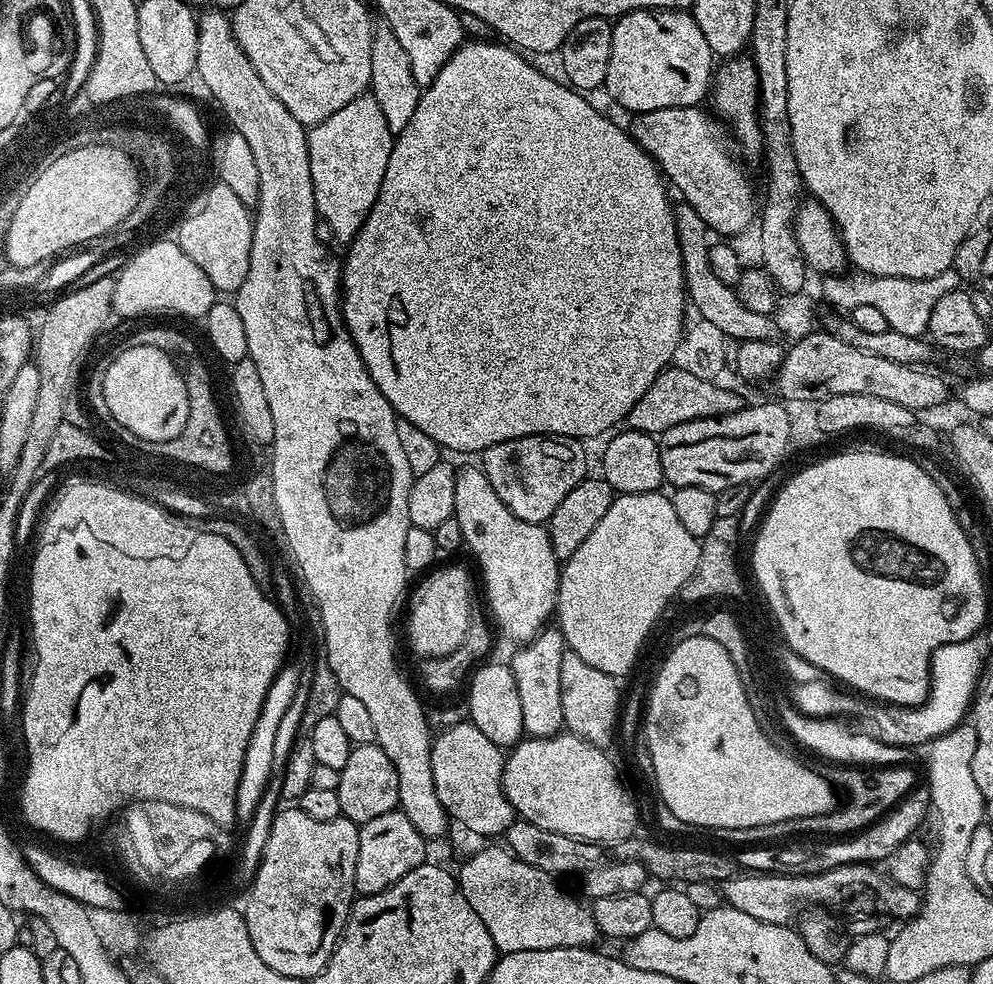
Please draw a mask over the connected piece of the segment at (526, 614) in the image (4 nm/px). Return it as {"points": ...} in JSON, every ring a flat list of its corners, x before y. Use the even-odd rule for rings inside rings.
{"points":[[480,466,461,467,457,471,454,515,458,526,462,526,462,538,467,551,472,551,480,567,484,592,488,595,486,608,495,627,498,632,500,627,501,634,513,640,513,645,527,644,553,619,560,589,562,564,554,554,554,546,550,546,547,527,534,522,522,522,522,518,514,515,502,498,498,498,494,486,490,486,490,478,486,478]]}

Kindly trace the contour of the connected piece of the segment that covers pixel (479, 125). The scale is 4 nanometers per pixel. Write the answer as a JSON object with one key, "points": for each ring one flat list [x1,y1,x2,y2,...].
{"points":[[473,39,473,40,472,40,472,41,471,41,471,42,465,42,465,43,463,43,463,44,461,44,461,46,460,46,460,48,459,48,459,49,458,49,458,50,457,50,457,52,456,52,456,53,455,53,455,54,454,54,454,55,453,55,453,56,452,56,452,57,450,57,450,58,449,58,449,60,448,60,448,61,447,61,447,62,446,62,446,66,442,66,442,70,438,70,438,78,434,78,434,82,433,82,433,83,432,83,432,84,429,84,429,85,427,85,427,87,425,87,425,88,424,88,424,89,423,89,423,91,421,91,421,93,420,93,420,101,419,101,419,102,418,102,418,106,417,106,417,107,416,107,416,109,415,109,415,110,414,110,414,114,413,114,413,116,411,116,411,117,410,117,410,122,409,122,409,123,407,123,407,125,406,125,406,130,402,130,402,131,401,131,401,132,399,132,399,134,398,134,398,135,397,135,397,136,396,136,396,137,395,137,395,139,393,139,393,141,392,141,392,149,391,149,391,150,390,150,390,162,386,162,386,174,385,174,385,175,384,175,384,177,383,177,383,178,382,178,382,186,381,186,381,187,380,187,380,189,379,189,379,190,378,190,378,198,377,198,377,199,376,199,376,201,375,201,375,202,374,202,374,206,373,206,373,207,372,207,372,209,371,209,371,210,370,210,370,214,369,214,369,215,368,215,368,217,367,217,367,218,366,218,366,222,365,222,365,223,364,223,364,224,363,224,363,226,362,226,362,227,360,227,360,229,359,229,359,230,358,230,358,234,357,234,357,235,356,235,356,237,354,237,354,239,352,239,352,243,351,243,351,244,349,244,349,245,347,245,347,248,346,248,346,252,348,252,348,257,346,257,346,258,345,258,345,257,343,257,343,260,342,260,342,311,343,311,343,314,344,314,344,325,345,325,345,326,347,326,347,328,348,328,348,333,349,333,349,334,350,334,350,338,351,338,351,339,352,339,352,341,353,341,353,342,354,342,354,346,355,346,355,347,356,347,356,349,357,349,357,350,358,350,358,354,359,354,359,355,360,355,360,357,361,357,361,358,362,358,362,362,363,362,363,363,364,363,364,365,365,365,365,366,366,366,366,370,367,370,367,371,368,371,368,373,369,373,369,374,370,374,370,378,372,378,372,379,373,379,373,380,374,380,374,382,375,382,375,383,376,383,376,385,377,385,377,386,378,386,378,390,382,390,382,394,383,394,383,395,384,395,384,397,385,397,385,398,386,398,386,402,390,402,390,406,391,406,391,407,392,407,392,409,394,409,394,411,396,411,396,414,397,414,397,417,399,417,399,419,402,419,402,420,405,420,405,421,406,421,406,422,410,422,410,423,411,423,411,424,413,424,413,425,414,425,414,426,418,426,418,430,422,430,422,431,423,431,423,433,425,433,425,434,430,434,430,438,434,438,434,442,435,442,435,443,436,443,436,444,439,444,439,445,440,445,440,447,441,447,441,449,444,449,444,450,447,450,447,451,448,451,448,448,449,448,449,450,450,450,450,451,452,451,452,452,476,452,476,454,482,454,482,453,484,453,484,451,486,451,486,450,487,450,487,449,488,449,488,448,489,448,489,447,490,447,490,446,498,446,498,442,506,442,506,441,507,441,507,440,513,440,513,439,514,439,514,438,526,438,526,437,527,437,527,436,574,436,574,437,577,437,577,438,585,438,585,437,584,437,584,436,600,436,600,435,602,435,602,434,603,434,603,432,608,432,608,431,609,431,609,432,608,432,608,433,611,433,611,432,612,432,612,431,613,431,613,429,615,429,615,428,616,428,616,427,617,427,617,425,616,425,616,426,615,426,615,424,616,424,616,423,618,423,618,422,619,422,619,420,620,420,620,423,621,423,621,422,624,422,624,421,627,421,627,418,628,418,628,411,630,411,630,409,631,409,631,408,632,408,632,407,633,407,633,406,634,406,634,402,638,402,638,398,642,398,642,394,646,394,646,390,647,390,647,389,648,389,648,387,649,387,649,386,650,386,650,382,654,382,654,378,658,378,658,374,659,374,659,373,660,373,660,372,663,372,663,371,664,371,664,369,665,369,665,368,667,368,667,367,669,367,669,365,671,365,671,364,672,364,672,363,673,363,673,361,672,361,672,355,673,355,673,354,674,354,674,352,675,352,675,347,676,347,676,346,678,346,678,344,679,344,679,343,680,343,680,341,681,341,681,340,682,340,682,339,683,339,683,337,684,337,684,332,685,332,685,327,686,327,686,319,685,319,685,320,684,320,684,306,685,306,685,308,686,308,686,293,685,293,685,281,684,281,684,270,683,270,683,260,682,260,682,258,681,258,681,257,680,257,680,248,679,248,679,238,678,238,678,234,677,234,677,233,676,233,676,228,675,228,675,218,674,218,674,214,673,214,673,205,674,205,674,204,673,204,673,201,672,201,672,200,670,200,670,201,668,201,668,192,669,192,669,193,670,193,670,188,669,188,669,185,668,185,668,184,667,184,667,183,666,183,666,180,665,180,665,177,664,177,664,176,663,176,663,175,662,175,662,173,661,173,661,170,660,170,660,166,659,166,659,165,658,165,658,164,655,164,655,163,654,163,654,161,652,161,652,156,651,156,651,154,650,154,650,153,649,153,649,152,647,152,647,151,646,151,646,150,642,150,642,146,638,146,638,142,637,142,637,141,636,141,636,139,635,139,635,138,633,138,633,137,632,137,632,135,630,135,630,134,629,134,629,133,628,133,628,132,627,132,627,131,625,131,625,129,624,129,624,132,623,132,623,130,622,130,622,129,620,129,620,128,619,128,619,126,618,126,618,125,616,125,616,124,615,124,615,122,614,122,614,121,612,121,612,120,611,120,611,118,610,118,610,117,608,117,608,116,603,116,603,114,602,114,602,113,600,113,600,112,599,112,599,110,598,110,598,109,596,109,596,108,595,108,595,106,594,106,594,105,592,105,592,104,591,104,591,102,590,102,590,101,588,101,588,100,591,100,591,99,589,99,589,97,588,97,588,96,587,96,587,95,584,95,584,94,581,94,581,93,580,93,580,92,579,92,579,91,577,91,577,89,575,89,575,88,573,88,573,87,571,87,571,86,569,86,569,85,568,85,568,84,567,84,567,83,564,83,564,82,561,82,561,81,560,81,560,80,559,80,559,79,557,79,557,80,558,80,558,81,556,81,556,80,555,80,555,78,554,78,554,77,552,77,552,76,547,76,547,74,546,74,546,73,544,73,544,72,539,72,539,70,538,70,538,69,536,69,536,68,535,68,535,66,534,66,534,65,532,65,532,64,531,64,531,62,530,62,530,61,528,61,528,60,531,60,531,59,529,59,529,57,528,57,528,56,527,56,527,55,524,55,524,54,521,54,521,53,520,53,520,52,519,52,519,51,517,51,517,49,516,49,516,48,515,48,515,47,512,47,512,46,509,46,509,45,508,45,508,44,507,44,507,43,504,43,504,42,496,42,496,43,500,43,500,44,488,44,488,43,490,43,490,42,489,42,489,41,488,41,488,40,487,40,487,39]]}

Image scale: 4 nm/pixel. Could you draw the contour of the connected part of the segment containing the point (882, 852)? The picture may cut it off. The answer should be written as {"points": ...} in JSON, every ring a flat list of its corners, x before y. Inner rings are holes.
{"points":[[917,786,890,811,879,816,869,828,863,828,861,832,851,836,836,838,825,843,823,845,824,856,813,851,812,854,816,860,811,860,809,855,805,855,804,858,808,864,804,863,804,868,820,868,822,871,828,871,831,868,846,866,847,864,879,865,881,862,887,861,888,856,894,854,894,850,898,850,898,846,902,846,919,833,916,831,923,826,927,816,929,819,931,808,932,795,930,790,927,786]]}

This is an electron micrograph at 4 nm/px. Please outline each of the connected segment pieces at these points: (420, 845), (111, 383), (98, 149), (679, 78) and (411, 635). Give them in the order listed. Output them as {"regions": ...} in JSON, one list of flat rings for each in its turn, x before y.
{"regions":[[[397,810,382,814,378,818,370,818,370,822,359,825,359,829,356,890,360,896,373,896,384,892,394,882,410,874,410,870,426,863,426,838,416,829,414,822,406,818,404,812]],[[132,344,127,346,112,361,107,361,104,380,104,392,106,398,106,406,110,408,110,414,114,414,114,418,118,418,118,422,122,422,122,426,126,426,126,430,130,430,130,434,138,434,138,438,146,438,146,442,166,442,178,438,178,434,182,434,182,430,186,426,186,418,188,417,188,399,186,398,186,386,181,369,176,369,176,364,167,356,163,347,155,344]],[[102,144,70,150,62,154,62,158,48,161,46,170,42,170,38,180,22,198,22,202,13,207,8,233,2,241,2,253,15,267,37,267,42,265,47,256,56,256,75,244,84,244,87,240,99,241,118,227,134,209,140,198,141,187,142,172,137,161,122,150]],[[643,8,637,12,627,12,626,15,619,17,612,25,612,45,610,46,610,66,606,70,604,79,604,88,609,92,622,107,628,111,628,114,638,112,649,112,650,110,662,110,670,106,686,106,695,108,701,103,700,99,707,97,710,92,710,85,714,75,714,57,710,46,706,42,702,30,698,30,698,22,694,22,691,11,681,10,679,8]],[[436,566,423,577,416,589,411,589,408,600,408,640,420,658,448,656,466,638,468,619,474,607,472,580,464,568]]]}

